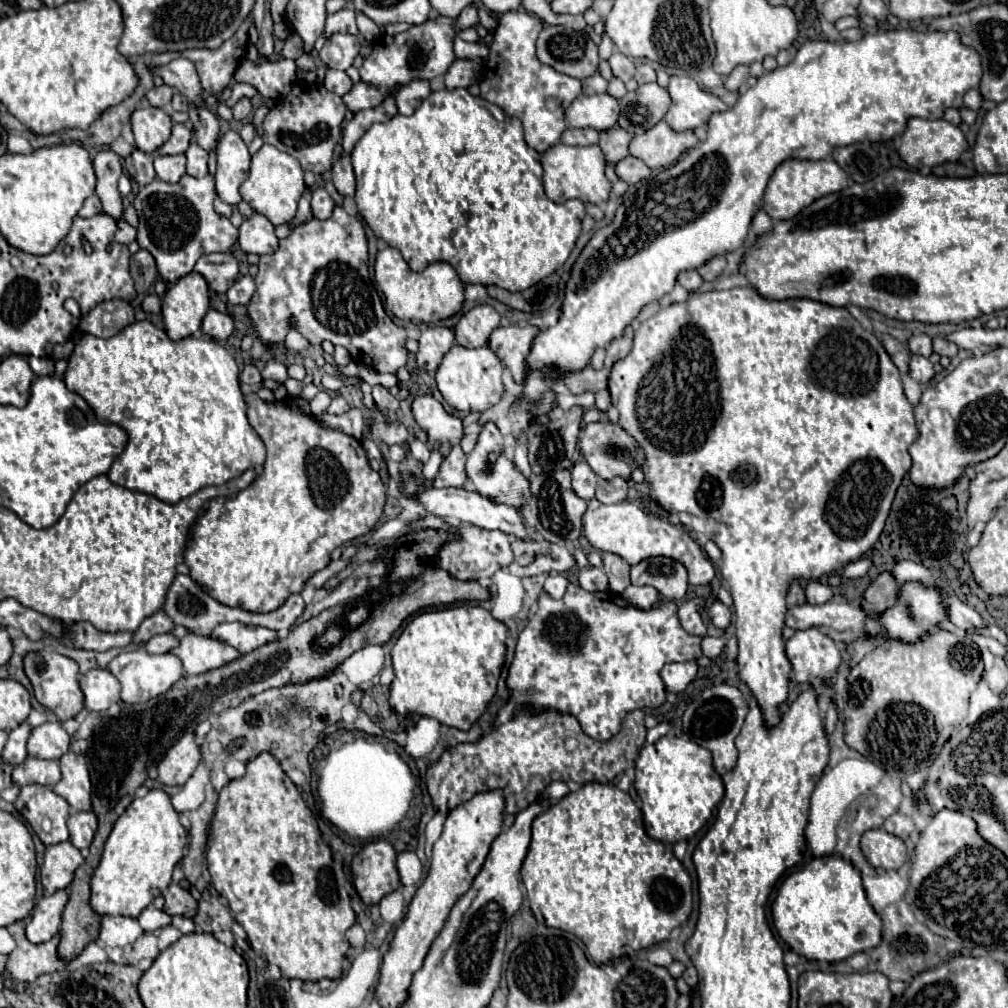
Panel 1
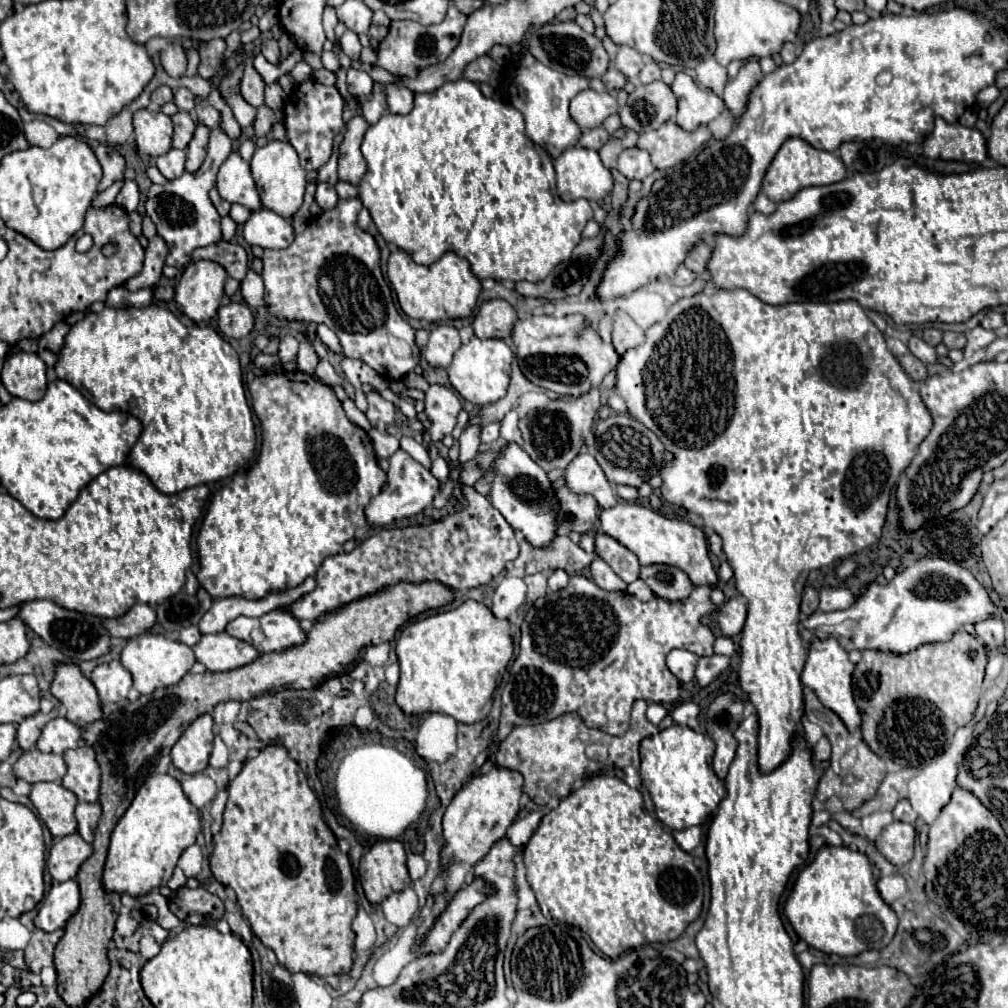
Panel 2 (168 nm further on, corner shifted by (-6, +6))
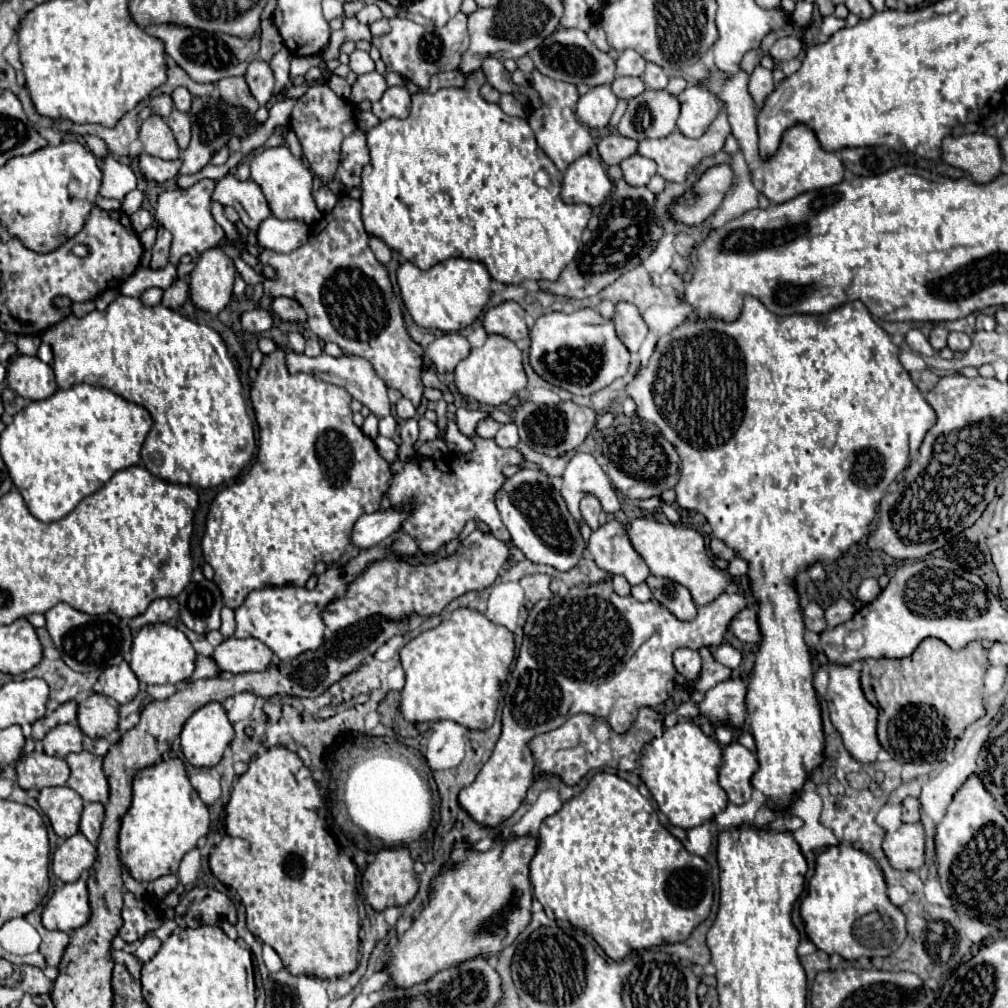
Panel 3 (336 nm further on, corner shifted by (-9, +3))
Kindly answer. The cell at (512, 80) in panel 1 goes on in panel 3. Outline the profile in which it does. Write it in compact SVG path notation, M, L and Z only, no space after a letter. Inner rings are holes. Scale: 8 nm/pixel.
M538 69L532 71L532 87L538 91L542 105L536 107L534 111L530 111L528 115L528 123L536 135L536 141L540 145L540 149L554 161L554 165L558 167L558 171L562 173L572 161L576 161L578 157L586 155L592 147L592 137L588 133L588 129L578 121L574 107L578 103L578 89L572 83L562 83L560 87L556 87L556 83L552 79L548 79L546 75L542 75Z

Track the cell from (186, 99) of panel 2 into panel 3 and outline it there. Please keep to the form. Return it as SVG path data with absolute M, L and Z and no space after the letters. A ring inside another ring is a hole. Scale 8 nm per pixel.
M178 87L178 89L172 93L172 99L174 99L174 107L176 107L178 111L184 111L184 113L190 111L190 107L192 107L192 95L188 93L188 89Z

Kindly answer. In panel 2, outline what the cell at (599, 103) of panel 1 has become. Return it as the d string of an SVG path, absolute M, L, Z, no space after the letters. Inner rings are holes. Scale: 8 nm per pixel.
M587 88L571 100L571 118L581 128L597 128L607 116L615 112L619 112L619 106L615 96L609 92L595 92Z

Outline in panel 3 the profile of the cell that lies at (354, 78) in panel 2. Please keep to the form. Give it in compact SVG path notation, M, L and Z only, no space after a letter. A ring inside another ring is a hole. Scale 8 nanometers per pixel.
M378 71L364 73L364 75L358 75L356 83L352 85L350 101L352 103L360 103L360 101L368 99L368 101L374 103L374 101L378 101L382 97L384 91L386 91L386 81Z

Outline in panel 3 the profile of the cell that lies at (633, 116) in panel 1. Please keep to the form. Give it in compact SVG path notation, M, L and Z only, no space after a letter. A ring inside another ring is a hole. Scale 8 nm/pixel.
M652 91L636 95L628 101L628 109L618 123L618 133L636 141L648 137L666 137L676 129L680 103L668 91Z

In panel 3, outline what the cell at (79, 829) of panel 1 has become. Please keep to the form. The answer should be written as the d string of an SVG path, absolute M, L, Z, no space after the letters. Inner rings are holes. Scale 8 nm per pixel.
M84 803L80 831L86 835L86 839L92 845L96 845L96 841L98 841L102 819L104 819L104 805L102 803Z

